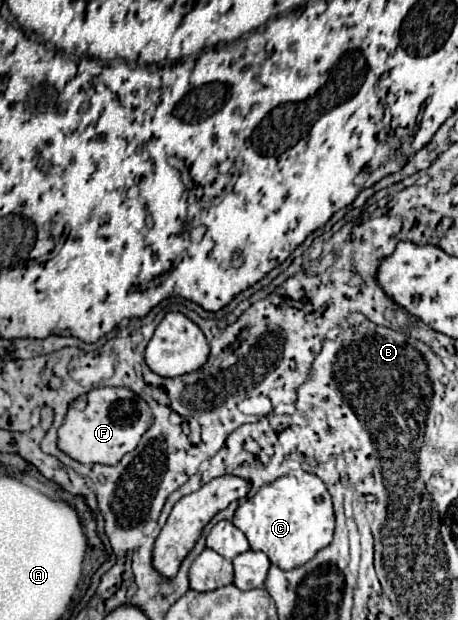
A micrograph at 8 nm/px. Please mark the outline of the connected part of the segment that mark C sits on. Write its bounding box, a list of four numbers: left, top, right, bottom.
[232,472,334,570]

